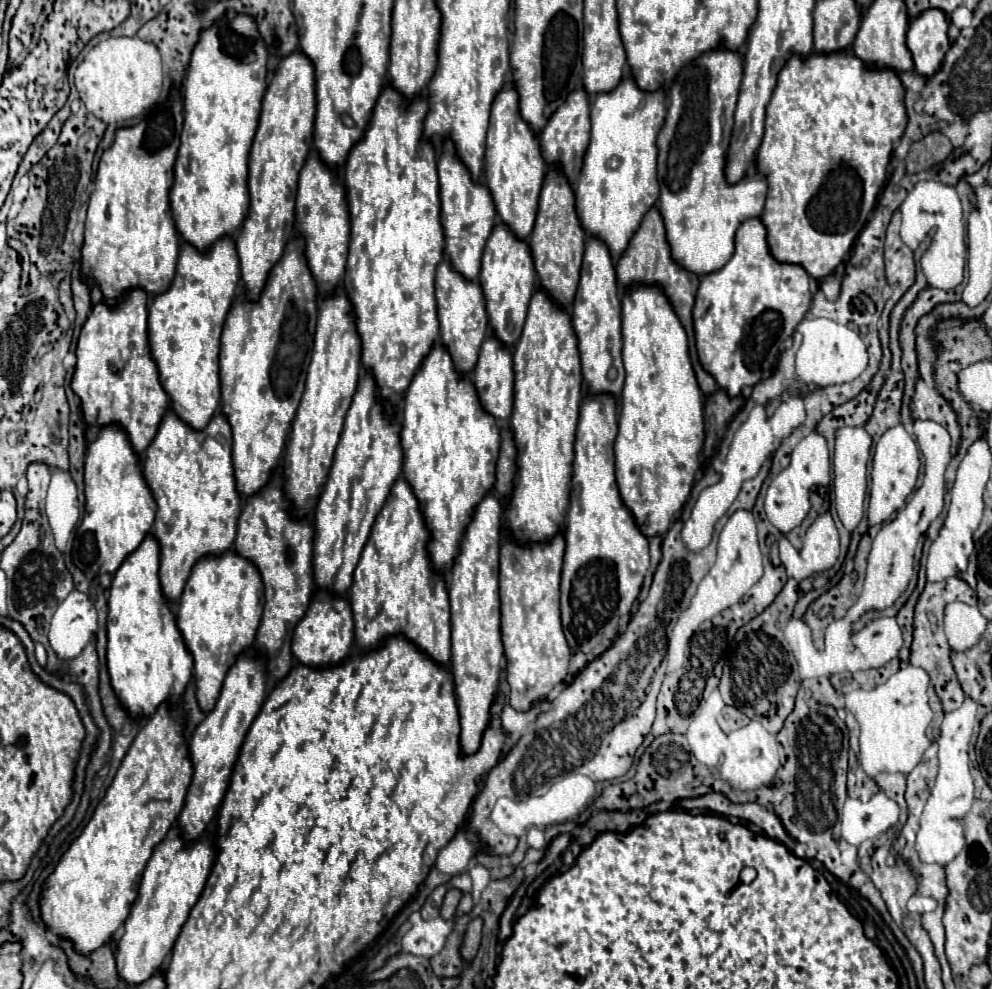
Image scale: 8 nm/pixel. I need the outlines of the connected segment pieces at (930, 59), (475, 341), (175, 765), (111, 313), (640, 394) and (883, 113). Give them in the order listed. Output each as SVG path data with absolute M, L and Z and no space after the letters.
M925 11L925 15L919 15L911 21L907 31L907 47L913 55L915 73L929 79L939 69L947 49L949 49L949 37L947 37L949 21L943 11Z
M443 261L435 277L435 297L437 297L437 317L441 325L441 345L451 355L455 371L459 371L461 375L469 375L469 371L475 369L479 349L489 335L485 299L481 295L481 287L477 281L465 281L457 271L451 269L447 261Z
M161 705L155 715L149 717L147 725L139 731L135 741L131 743L113 783L109 785L105 797L99 801L91 821L81 831L81 835L69 845L69 849L61 855L55 871L45 879L41 889L39 909L41 909L41 923L59 939L71 941L73 949L87 957L105 943L111 941L113 933L125 923L133 899L137 897L137 887L143 875L147 861L153 855L153 849L167 837L171 827L175 825L183 803L185 793L191 783L191 761L189 749L183 737L185 717L181 705L171 711L169 705Z
M141 289L129 291L123 301L117 307L107 307L105 303L99 303L89 313L89 319L83 325L79 343L77 343L77 365L75 375L71 379L73 393L81 399L81 411L85 425L91 429L101 429L107 425L117 423L127 435L133 451L137 455L143 455L143 451L153 441L153 435L157 435L157 427L161 425L161 419L169 407L169 397L163 391L159 383L159 373L155 367L155 361L149 355L147 345L147 293Z
M639 287L633 293L625 295L621 299L623 305L623 363L625 363L625 387L623 387L623 395L621 395L621 411L619 411L619 433L615 439L615 469L617 469L617 485L619 485L619 493L621 499L625 503L625 507L633 513L637 527L641 529L641 533L645 537L663 537L667 533L667 529L671 527L673 519L679 515L679 511L683 509L685 501L691 495L691 487L695 481L695 471L699 469L699 453L703 451L703 393L697 385L691 361L689 361L689 347L687 347L687 335L685 329L681 327L677 315L673 313L669 301L665 299L665 295L657 289L657 287Z
M841 51L841 53L833 53L833 55L817 55L817 53L813 53L807 61L801 61L801 59L793 57L783 67L783 71L779 73L779 81L777 81L777 87L773 91L773 97L771 97L771 101L767 105L765 137L763 137L763 143L761 143L759 153L757 153L757 171L761 175L765 175L767 185L769 185L767 199L765 199L765 209L759 215L759 219L767 229L769 251L779 263L801 265L815 281L821 281L821 279L829 277L831 273L835 273L837 267L841 265L841 261L845 261L845 257L851 251L857 235L861 233L861 229L865 227L871 211L875 209L877 197L879 197L879 193L883 189L883 183L885 183L885 177L887 177L887 165L891 161L893 145L897 141L901 141L901 137L905 133L907 115L905 115L905 107L903 107L901 99L903 99L903 85L901 85L899 77L893 71L869 71L861 63L861 59L857 59L851 51Z

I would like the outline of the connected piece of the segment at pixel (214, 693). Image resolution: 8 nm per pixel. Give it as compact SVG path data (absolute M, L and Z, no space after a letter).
M227 551L219 557L203 557L191 571L191 577L177 603L177 627L193 655L197 701L203 713L209 713L221 693L231 665L245 653L257 635L263 615L263 583L259 571L243 557Z

